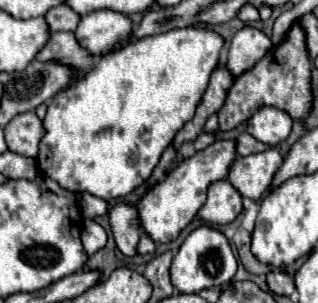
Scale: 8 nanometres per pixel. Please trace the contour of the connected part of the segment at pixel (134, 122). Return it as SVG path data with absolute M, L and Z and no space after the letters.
M182 28L128 42L100 56L92 72L86 72L84 78L66 86L50 100L42 120L44 136L36 156L38 170L74 194L90 192L106 202L130 194L152 176L174 134L194 116L208 86L210 72L218 64L220 48L222 38L216 32Z

